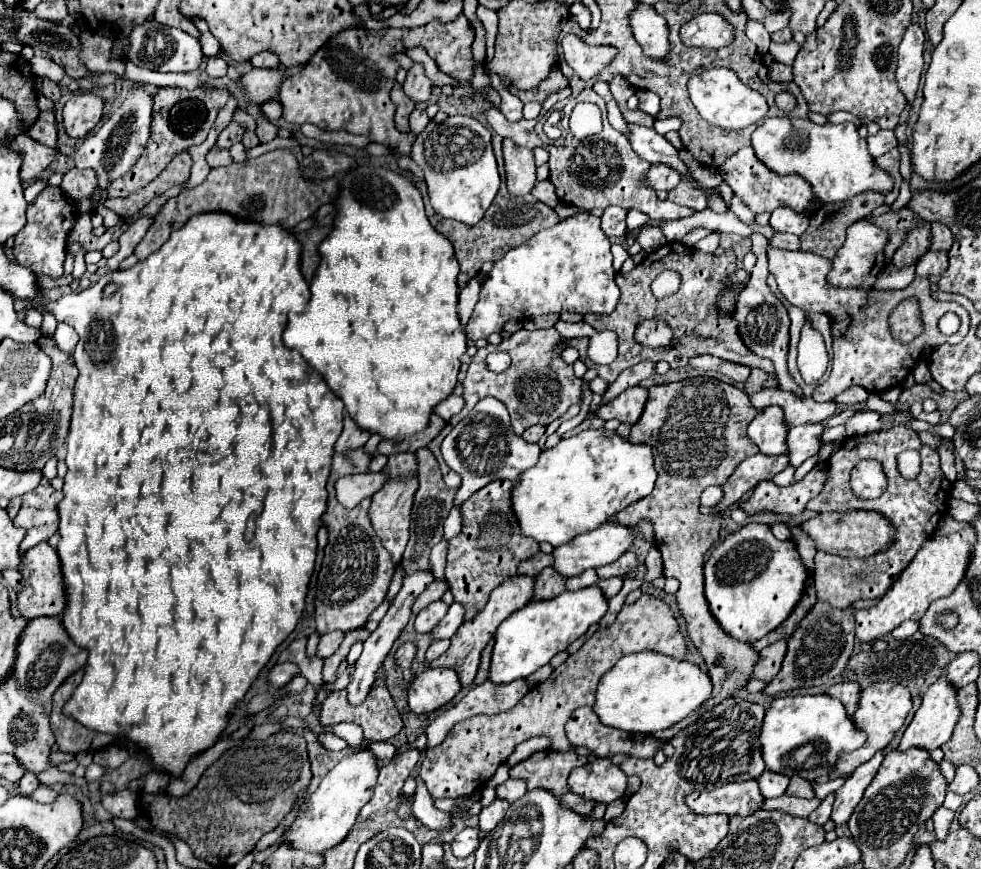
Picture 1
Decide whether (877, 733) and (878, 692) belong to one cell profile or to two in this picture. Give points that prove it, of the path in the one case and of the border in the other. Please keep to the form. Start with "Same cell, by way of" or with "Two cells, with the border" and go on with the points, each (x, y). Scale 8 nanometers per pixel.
Same cell, by way of (880, 713)

